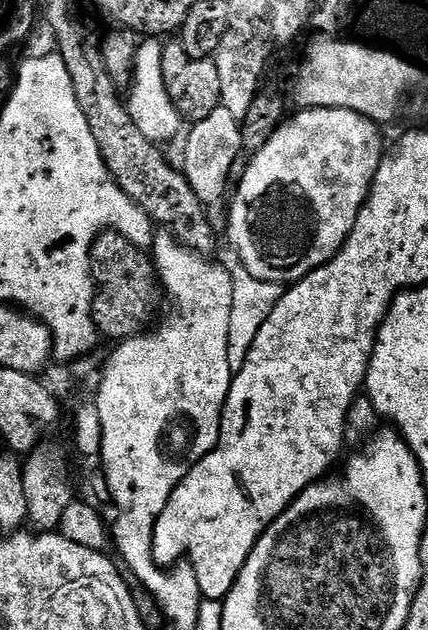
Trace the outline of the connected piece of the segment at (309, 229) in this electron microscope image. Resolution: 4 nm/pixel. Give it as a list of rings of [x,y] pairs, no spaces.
[[[303,108],[286,119],[282,125],[278,126],[272,134],[272,138],[265,143],[260,151],[250,155],[247,171],[243,174],[243,179],[239,182],[239,191],[235,194],[235,199],[231,202],[231,215],[227,222],[231,225],[231,246],[239,253],[238,261],[249,270],[255,277],[263,281],[280,284],[294,284],[303,278],[308,278],[317,268],[321,268],[326,262],[330,262],[339,253],[348,236],[353,232],[357,224],[357,216],[361,208],[371,197],[371,186],[375,182],[375,177],[379,171],[379,165],[385,157],[383,150],[383,134],[376,123],[370,122],[365,116],[361,116],[352,110],[345,108]]]

